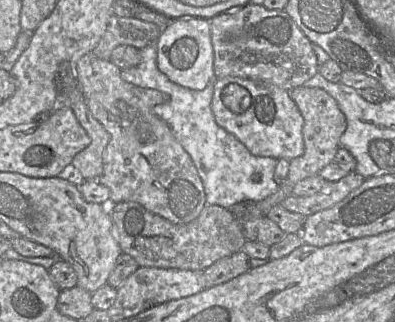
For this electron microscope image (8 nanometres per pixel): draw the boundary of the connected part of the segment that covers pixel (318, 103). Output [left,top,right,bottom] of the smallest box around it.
[257,86,347,216]

